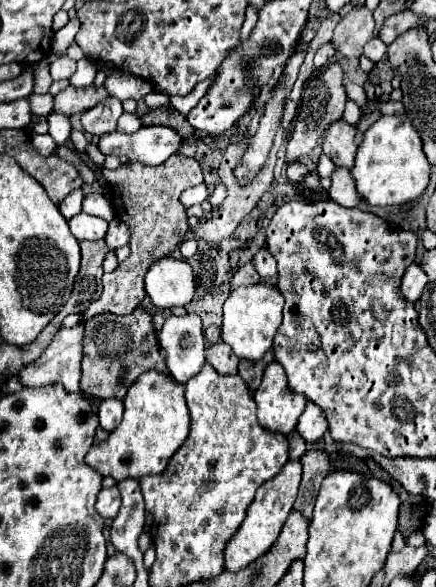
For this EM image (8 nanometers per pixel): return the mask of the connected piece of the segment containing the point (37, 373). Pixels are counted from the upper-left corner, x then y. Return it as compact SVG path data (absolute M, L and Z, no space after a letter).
M79 322L73 328L61 328L57 332L57 336L53 338L53 342L49 344L49 348L43 352L43 356L39 356L39 360L35 360L35 364L27 364L23 368L23 372L17 374L19 382L23 386L41 386L41 384L63 384L67 388L67 392L77 392L83 394L81 390L81 358L83 358L83 338L85 338L85 324Z

